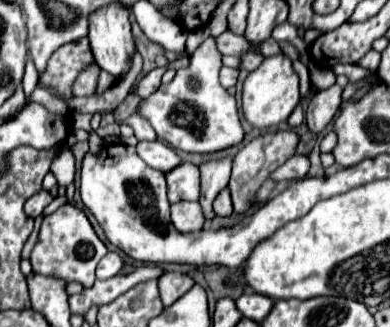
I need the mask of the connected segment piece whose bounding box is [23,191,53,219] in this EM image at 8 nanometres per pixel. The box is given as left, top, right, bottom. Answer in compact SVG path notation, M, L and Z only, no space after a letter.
M39 191L37 195L33 195L33 197L27 199L23 211L27 213L27 217L33 217L33 219L35 219L35 217L39 217L39 215L43 213L43 209L45 209L51 201L53 201L53 197L51 197L49 191Z

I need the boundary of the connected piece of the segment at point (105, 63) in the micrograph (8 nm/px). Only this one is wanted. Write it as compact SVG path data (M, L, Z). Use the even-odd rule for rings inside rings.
M117 3L95 11L91 15L89 41L97 65L111 73L115 81L121 81L131 69L129 61L137 53L129 25L129 11L125 11L125 7L117 7Z

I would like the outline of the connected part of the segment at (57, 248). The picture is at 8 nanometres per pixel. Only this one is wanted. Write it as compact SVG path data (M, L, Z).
M65 203L43 219L39 241L31 253L31 265L35 273L53 275L65 281L81 281L83 287L91 287L95 281L95 267L105 253L107 247L95 235L83 209L75 207L73 203Z

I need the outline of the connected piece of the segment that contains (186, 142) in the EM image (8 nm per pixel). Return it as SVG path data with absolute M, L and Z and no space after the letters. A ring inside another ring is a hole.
M211 35L191 53L189 67L177 71L171 83L161 85L153 95L137 105L137 113L151 123L161 141L167 141L175 149L193 153L213 153L243 141L245 133L237 101L219 83L219 69L223 67L221 57L223 55L217 51L217 39ZM191 79L197 87L191 87Z

